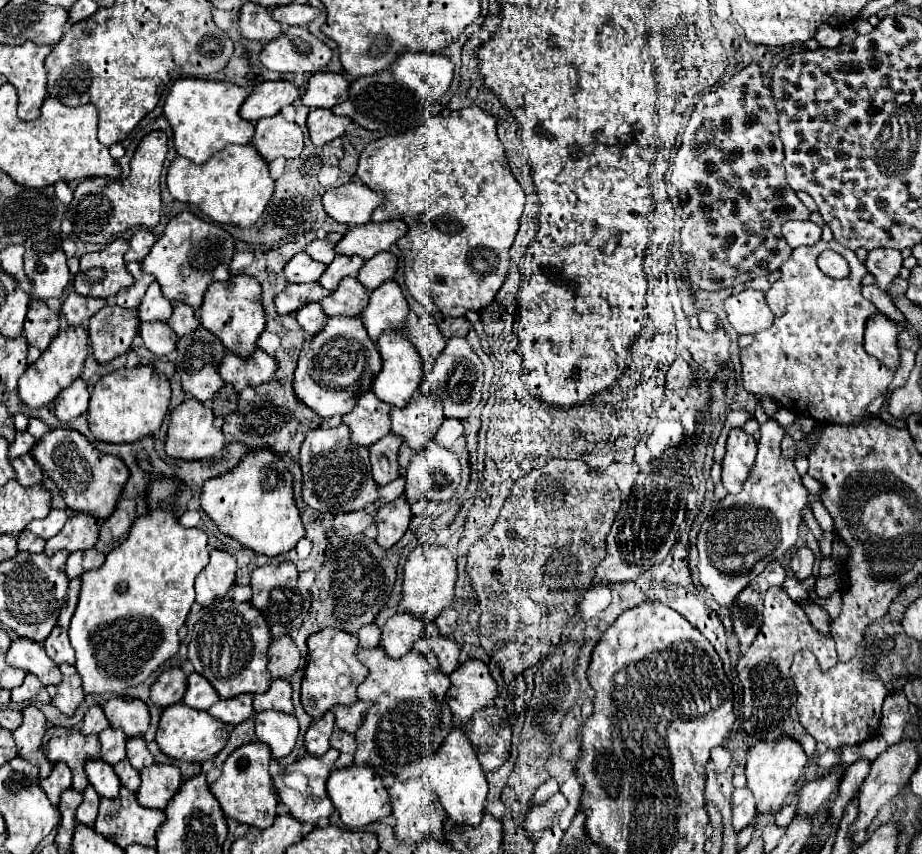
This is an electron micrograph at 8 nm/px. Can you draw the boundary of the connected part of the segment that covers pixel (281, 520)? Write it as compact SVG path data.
M271 447L247 453L235 469L219 477L211 477L203 487L201 507L225 535L267 557L293 549L305 535L301 515L293 499L293 475Z

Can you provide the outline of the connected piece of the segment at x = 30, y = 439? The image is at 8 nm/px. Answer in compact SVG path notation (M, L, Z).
M17 431L15 441L9 445L9 457L15 459L19 455L29 453L31 447L33 447L33 443L35 443L35 437L29 431Z

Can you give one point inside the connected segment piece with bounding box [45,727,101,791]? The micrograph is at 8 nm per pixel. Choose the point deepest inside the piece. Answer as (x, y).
(70, 745)

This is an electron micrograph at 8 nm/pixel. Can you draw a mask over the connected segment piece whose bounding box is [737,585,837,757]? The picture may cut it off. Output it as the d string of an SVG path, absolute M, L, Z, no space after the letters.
M781 585L771 587L765 593L765 619L757 633L757 639L751 643L747 653L737 663L737 673L743 685L743 727L749 735L757 739L775 739L783 733L795 737L809 757L815 755L815 739L803 729L795 709L795 685L789 675L793 655L801 649L813 651L823 671L829 671L837 665L835 641L821 635L805 615L805 609L793 601Z

